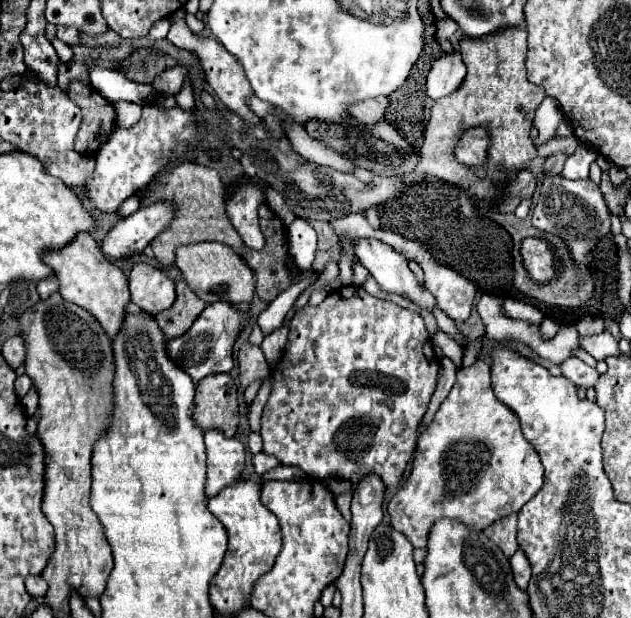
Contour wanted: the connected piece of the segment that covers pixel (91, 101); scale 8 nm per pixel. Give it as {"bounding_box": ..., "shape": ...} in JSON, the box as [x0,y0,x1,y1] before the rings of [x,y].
{"bounding_box":[67,80,115,156],"shape":[[[73,80],[67,88],[71,100],[83,108],[83,124],[75,138],[75,150],[83,156],[95,156],[115,126],[115,106],[105,100],[91,84]]]}

